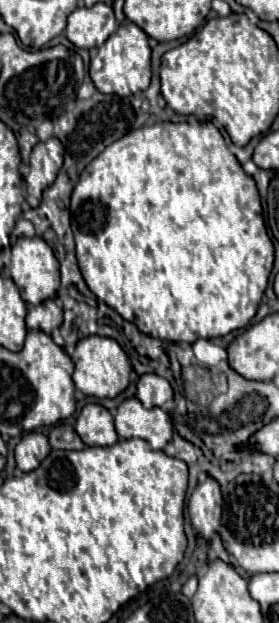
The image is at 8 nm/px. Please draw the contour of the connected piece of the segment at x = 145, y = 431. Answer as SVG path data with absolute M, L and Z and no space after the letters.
M136 397L124 399L116 411L116 431L122 439L140 437L150 443L152 449L164 449L172 439L172 419L160 409L146 409Z

